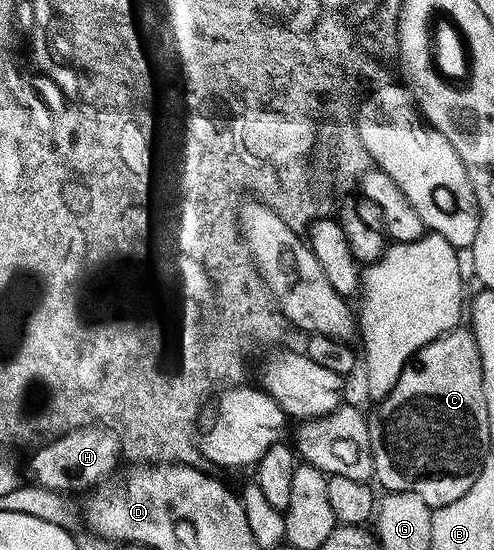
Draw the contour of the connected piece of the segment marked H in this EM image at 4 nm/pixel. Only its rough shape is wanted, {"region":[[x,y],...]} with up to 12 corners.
{"region":[[70,430],[31,458],[34,485],[90,491],[116,473],[119,436]]}

